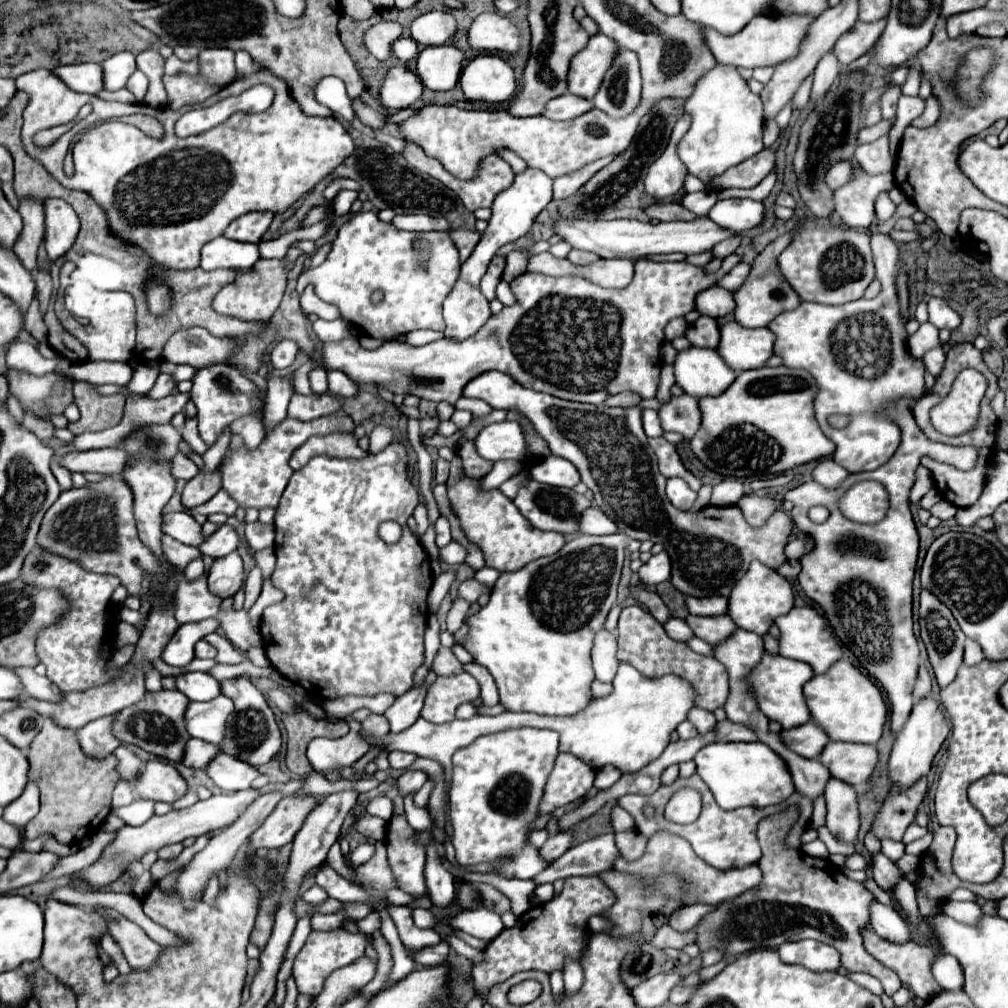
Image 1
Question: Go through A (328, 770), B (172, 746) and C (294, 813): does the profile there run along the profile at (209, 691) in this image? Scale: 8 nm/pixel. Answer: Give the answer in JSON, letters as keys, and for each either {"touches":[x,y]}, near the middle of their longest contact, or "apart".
{"A":"apart","B":{"touches":[183,694]},"C":"apart"}

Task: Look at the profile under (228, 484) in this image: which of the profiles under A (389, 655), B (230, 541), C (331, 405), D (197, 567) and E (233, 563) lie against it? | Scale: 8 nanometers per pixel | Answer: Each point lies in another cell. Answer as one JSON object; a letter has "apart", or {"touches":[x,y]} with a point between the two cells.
{"A":{"touches":[284,489]},"B":"apart","C":{"touches":[315,418]},"D":"apart","E":"apart"}

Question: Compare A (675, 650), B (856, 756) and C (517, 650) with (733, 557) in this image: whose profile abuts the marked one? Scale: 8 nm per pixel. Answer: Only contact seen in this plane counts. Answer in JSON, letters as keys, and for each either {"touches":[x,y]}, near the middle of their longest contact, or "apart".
{"A":"apart","B":"apart","C":{"touches":[623,533]}}

